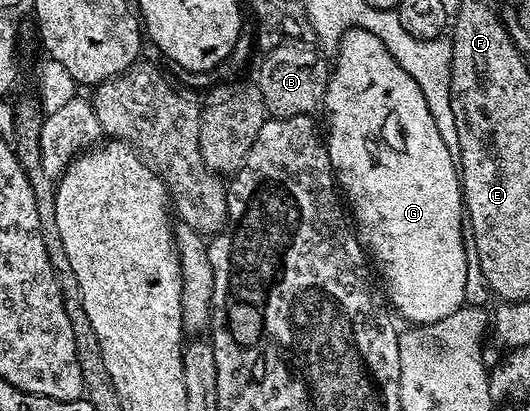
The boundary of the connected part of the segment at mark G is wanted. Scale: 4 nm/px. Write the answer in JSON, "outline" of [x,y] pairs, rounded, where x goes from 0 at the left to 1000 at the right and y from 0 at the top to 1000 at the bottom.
{"outline":[[[681,66],[662,68],[651,75],[632,124],[634,156],[625,156],[608,253],[608,270],[619,277],[615,345],[623,401],[636,421],[642,455],[668,489],[683,586],[702,608],[708,647],[732,686],[728,718],[745,764],[772,776],[777,791],[819,791],[877,745],[879,584],[872,577],[877,509],[862,389],[826,326],[826,304],[811,285],[796,217],[743,148],[706,80]]]}

